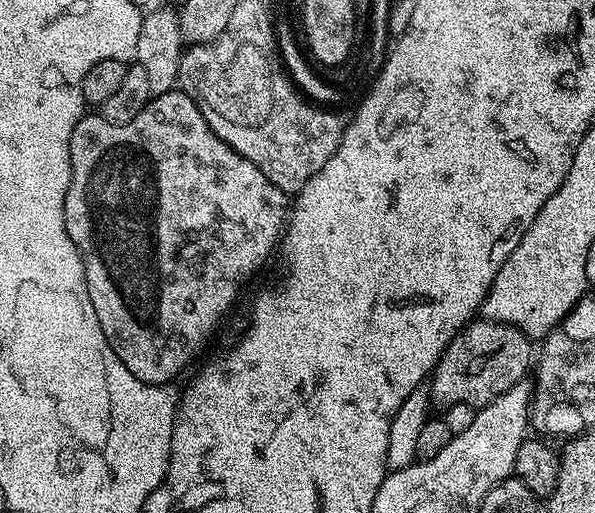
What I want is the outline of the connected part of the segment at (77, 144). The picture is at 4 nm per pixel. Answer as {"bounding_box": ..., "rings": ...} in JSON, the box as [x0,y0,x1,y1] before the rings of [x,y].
{"bounding_box":[64,88,290,386],"rings":[[[174,88],[165,94],[155,95],[149,102],[144,105],[142,112],[138,112],[138,116],[134,116],[134,120],[129,122],[111,122],[106,120],[99,113],[88,112],[84,117],[78,120],[78,124],[74,124],[74,132],[70,136],[70,168],[72,169],[72,179],[68,185],[68,191],[64,197],[64,219],[68,225],[68,235],[72,237],[72,243],[78,248],[78,252],[84,261],[84,271],[86,272],[86,288],[90,292],[90,304],[94,304],[94,312],[98,316],[98,324],[102,328],[102,332],[106,336],[106,340],[110,344],[110,348],[114,348],[114,352],[118,356],[118,360],[122,360],[122,364],[126,364],[126,368],[130,368],[130,372],[134,372],[134,376],[138,376],[138,380],[149,382],[152,386],[163,386],[171,383],[171,378],[176,378],[188,366],[188,361],[203,348],[208,340],[208,336],[215,330],[216,325],[220,322],[220,317],[227,312],[232,306],[232,301],[236,298],[236,293],[240,290],[240,285],[251,276],[252,272],[259,268],[268,258],[268,253],[277,249],[278,243],[282,238],[282,231],[285,229],[290,213],[290,198],[284,193],[282,188],[278,188],[278,184],[270,184],[270,180],[266,180],[266,176],[262,176],[262,168],[258,168],[254,164],[250,164],[250,160],[246,160],[246,156],[242,156],[233,146],[226,144],[217,136],[210,128],[210,124],[206,124],[206,120],[202,116],[202,112],[198,108],[198,104],[194,104],[194,100],[190,100],[190,96],[185,94],[183,90]]]}

